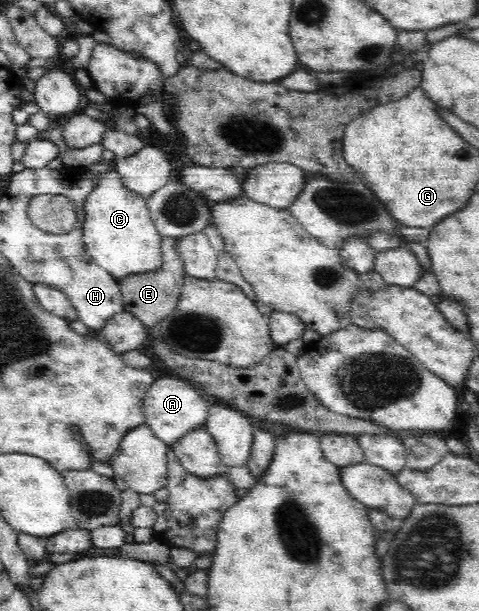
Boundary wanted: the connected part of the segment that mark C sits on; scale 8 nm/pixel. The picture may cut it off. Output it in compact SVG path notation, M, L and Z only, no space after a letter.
M116 168L100 174L100 183L86 199L83 210L85 223L82 236L85 250L89 258L110 273L117 282L129 275L161 269L163 237L150 218L146 199L125 189Z

